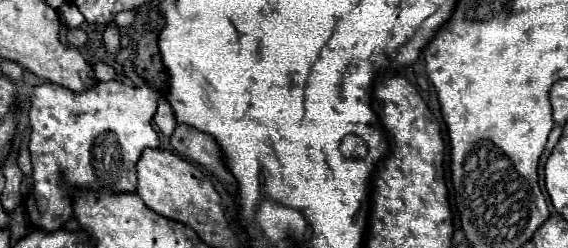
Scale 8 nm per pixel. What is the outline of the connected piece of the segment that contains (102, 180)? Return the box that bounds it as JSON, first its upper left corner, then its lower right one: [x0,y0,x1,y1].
[24,81,162,231]

